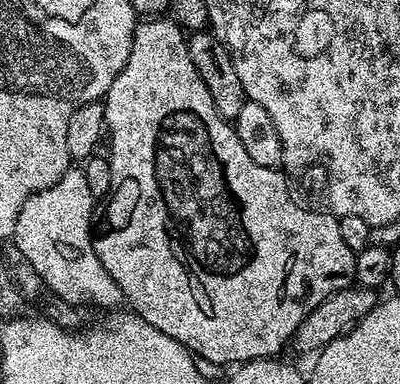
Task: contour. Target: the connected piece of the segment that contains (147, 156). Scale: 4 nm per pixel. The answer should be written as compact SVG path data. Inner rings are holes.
M149 16L138 21L133 33L131 56L127 56L123 72L115 76L103 101L107 142L109 138L107 159L111 170L111 188L102 205L105 207L102 210L100 207L91 227L93 247L95 256L99 256L99 264L107 268L107 276L111 276L111 280L115 280L115 284L121 289L122 299L133 305L130 306L132 313L147 320L151 328L159 328L163 336L179 340L179 344L188 346L194 355L213 360L224 368L242 362L253 362L256 358L277 358L280 350L288 342L290 345L294 341L297 329L301 327L303 320L307 320L309 313L319 308L319 304L323 304L327 296L354 285L353 273L357 255L351 248L347 248L342 234L339 233L337 218L317 208L304 210L303 207L296 206L289 195L290 183L286 175L272 166L255 164L255 160L247 156L247 148L243 148L243 140L239 140L236 125L222 118L215 108L215 100L211 100L211 92L191 60L186 31L178 26L172 17Z

